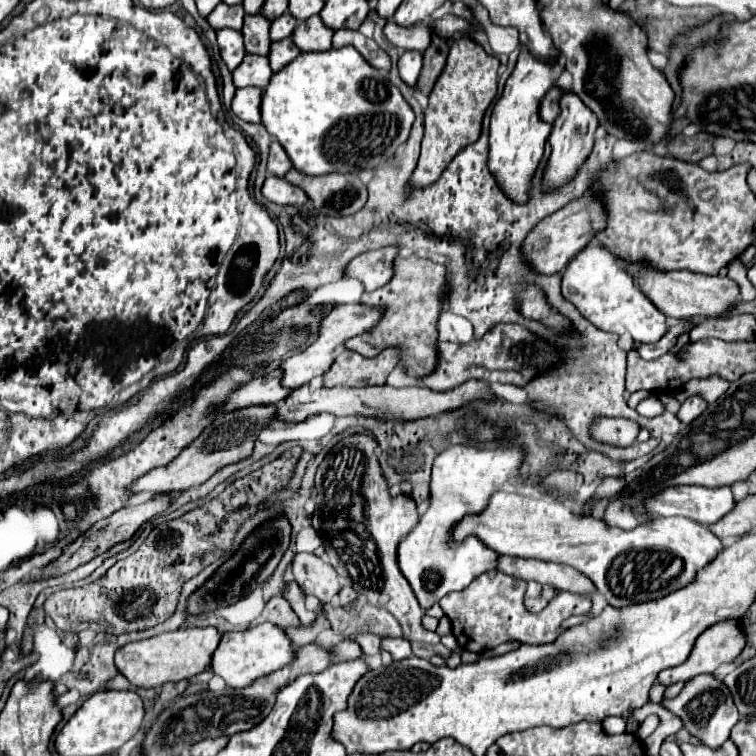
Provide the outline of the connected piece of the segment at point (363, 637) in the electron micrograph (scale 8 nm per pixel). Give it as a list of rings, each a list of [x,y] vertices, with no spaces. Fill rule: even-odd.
[[[360,634],[358,636],[358,644],[362,646],[362,652],[366,656],[372,656],[376,652],[380,652],[380,638],[374,634]]]

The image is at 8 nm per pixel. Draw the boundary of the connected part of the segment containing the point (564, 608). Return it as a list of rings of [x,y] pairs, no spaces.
[[[494,570],[478,576],[478,580],[474,580],[468,588],[444,596],[440,600],[440,608],[450,618],[452,634],[456,636],[460,648],[482,654],[484,650],[496,648],[508,640],[518,640],[522,644],[548,644],[560,634],[562,620],[574,614],[588,614],[592,606],[592,600],[582,600],[582,596],[562,592],[554,596],[540,614],[532,614],[524,606],[524,592],[524,580]]]

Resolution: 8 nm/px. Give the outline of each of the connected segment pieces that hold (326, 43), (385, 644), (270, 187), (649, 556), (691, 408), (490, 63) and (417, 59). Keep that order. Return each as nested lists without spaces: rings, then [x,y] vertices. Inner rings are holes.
[[[310,16],[298,24],[298,32],[294,32],[292,40],[302,52],[326,52],[332,48],[332,36],[334,32],[322,24],[320,16]]]
[[[390,638],[390,640],[382,640],[382,648],[388,650],[392,654],[394,660],[402,660],[408,658],[412,654],[410,650],[410,642],[404,638]]]
[[[268,176],[264,186],[262,186],[262,194],[270,200],[276,202],[280,206],[302,206],[308,202],[308,196],[302,188],[290,184],[284,178],[278,176]]]
[[[529,486],[527,494],[524,489],[518,494],[496,492],[482,514],[466,516],[454,528],[452,540],[464,540],[468,534],[478,536],[486,546],[506,556],[538,558],[578,568],[590,576],[598,592],[614,608],[650,602],[684,588],[722,550],[720,538],[690,518],[652,518],[634,530],[620,530],[592,514],[574,514],[568,504],[556,502]],[[666,562],[680,562],[680,572],[670,580]]]
[[[692,396],[692,398],[688,398],[688,400],[682,402],[680,412],[678,412],[678,418],[680,418],[680,422],[690,424],[690,422],[694,422],[704,410],[706,410],[706,402],[704,402],[700,396]]]
[[[468,36],[456,40],[450,48],[446,66],[442,74],[438,76],[432,92],[430,102],[424,112],[424,140],[422,140],[422,154],[418,160],[418,166],[412,176],[412,186],[426,186],[438,180],[438,176],[444,172],[444,168],[450,164],[450,160],[468,144],[478,140],[482,118],[486,108],[496,98],[496,86],[498,86],[498,58],[488,56],[482,46],[474,44]]]
[[[406,50],[406,52],[400,54],[398,72],[400,72],[400,78],[402,78],[408,86],[414,86],[414,84],[418,82],[420,70],[422,70],[422,52]]]

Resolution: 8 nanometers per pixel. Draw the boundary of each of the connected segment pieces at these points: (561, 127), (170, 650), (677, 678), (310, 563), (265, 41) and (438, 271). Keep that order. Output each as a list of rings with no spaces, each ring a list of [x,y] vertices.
[[[564,90],[562,98],[560,98],[560,114],[552,124],[552,132],[548,138],[548,142],[552,146],[552,154],[550,154],[546,172],[544,172],[544,180],[546,180],[548,188],[562,186],[574,178],[574,174],[578,172],[582,162],[588,158],[588,154],[594,146],[596,128],[598,128],[598,120],[590,112],[590,108],[586,108],[586,104],[582,104],[582,100],[572,90]]]
[[[212,626],[208,628],[180,628],[176,632],[158,634],[140,642],[130,642],[116,650],[114,664],[116,670],[126,676],[134,686],[160,688],[166,682],[178,682],[192,678],[210,668],[212,652],[220,642],[220,632]]]
[[[724,620],[710,626],[698,636],[688,660],[676,668],[662,670],[658,682],[670,686],[674,682],[688,682],[698,674],[714,672],[720,664],[732,662],[744,648],[746,636],[740,632],[736,620]]]
[[[296,554],[292,570],[304,594],[316,596],[322,604],[328,604],[342,590],[342,580],[336,570],[314,554]]]
[[[248,14],[242,34],[244,34],[244,44],[246,44],[248,54],[268,56],[272,40],[270,40],[270,20],[266,16],[262,16],[262,14],[250,16]]]
[[[398,256],[394,264],[394,278],[390,284],[366,292],[362,296],[362,304],[382,304],[386,306],[386,316],[378,322],[376,332],[366,332],[354,340],[346,342],[346,348],[360,352],[362,356],[378,356],[384,348],[392,346],[400,352],[400,366],[404,372],[416,380],[422,380],[424,376],[434,372],[434,364],[438,362],[438,318],[442,314],[442,298],[448,294],[448,270],[440,264],[434,264],[432,260],[418,258],[418,256]]]

